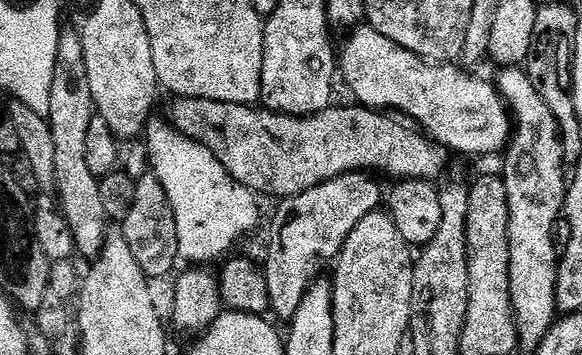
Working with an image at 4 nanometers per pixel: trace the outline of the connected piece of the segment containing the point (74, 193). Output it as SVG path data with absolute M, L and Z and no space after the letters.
M79 30L60 31L58 41L58 57L54 61L54 82L50 84L50 113L46 116L50 125L50 133L54 133L54 173L56 174L55 194L60 194L58 209L66 217L66 225L74 233L76 255L85 261L97 259L108 240L110 220L106 208L102 206L102 189L100 179L90 173L90 165L86 161L86 133L90 130L90 121L96 116L94 97L90 97L90 77L86 74L86 52L82 49Z

